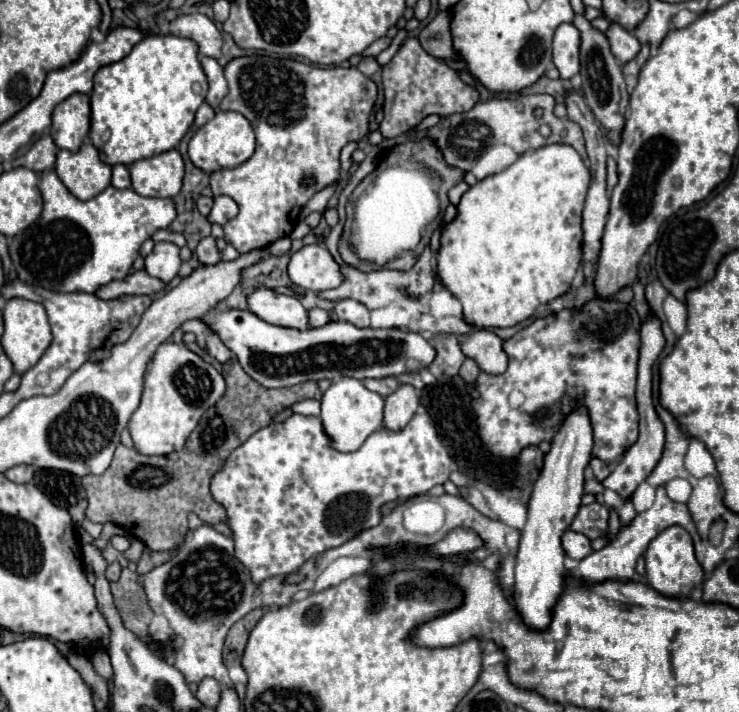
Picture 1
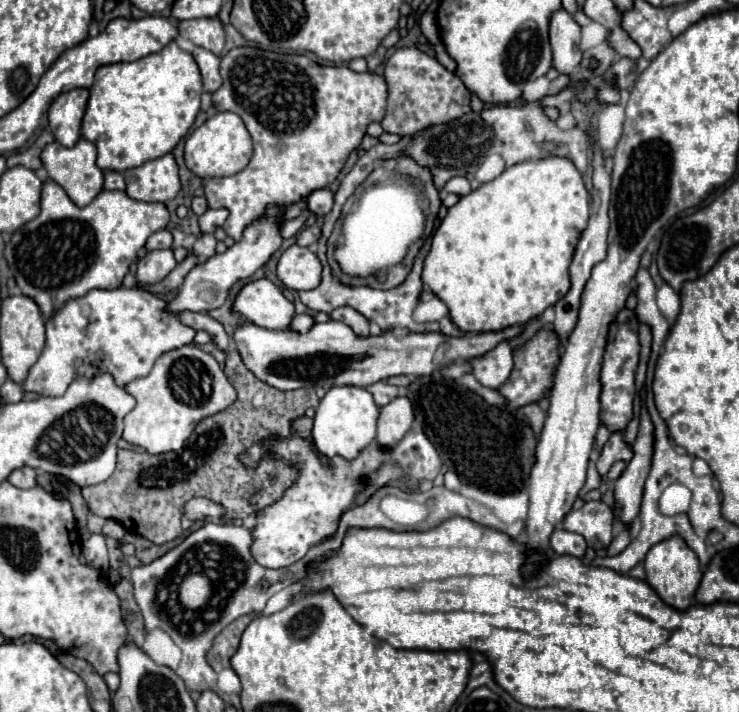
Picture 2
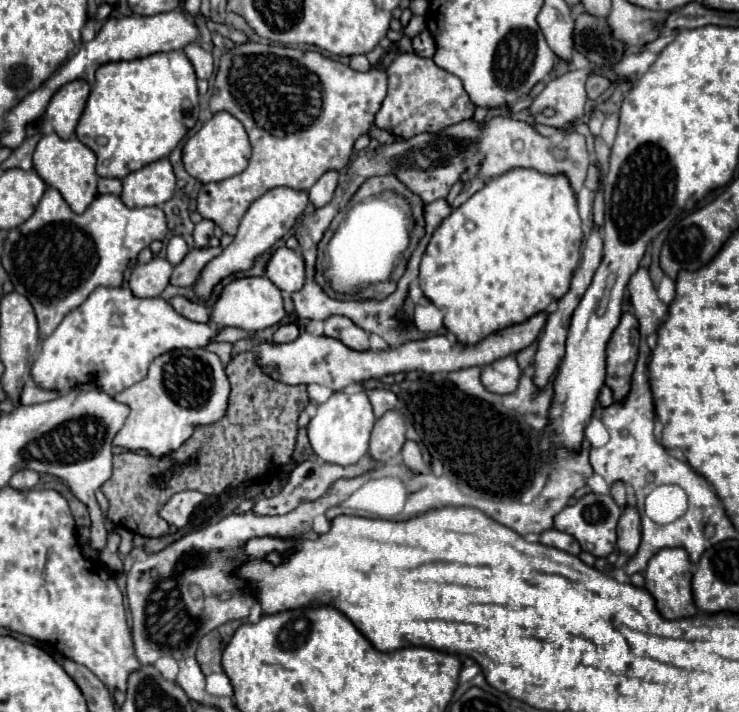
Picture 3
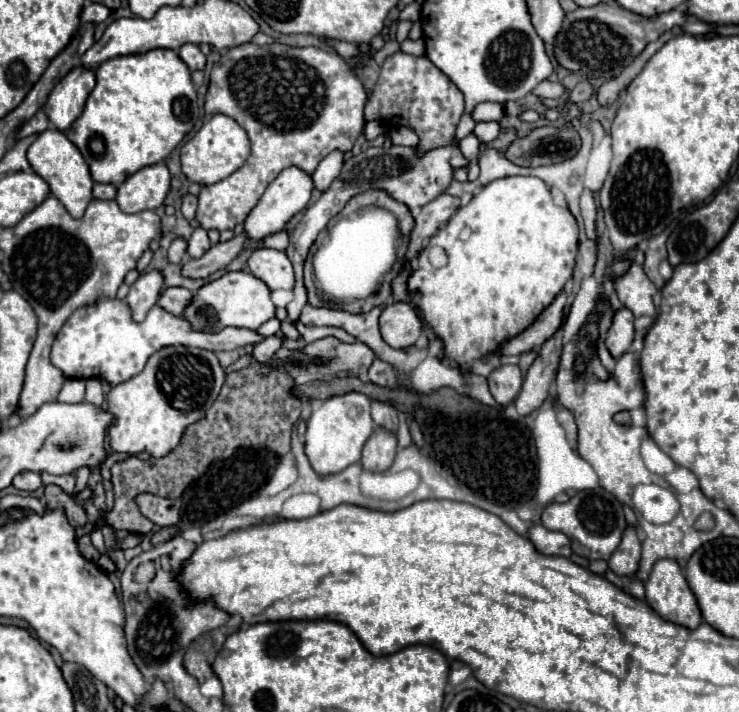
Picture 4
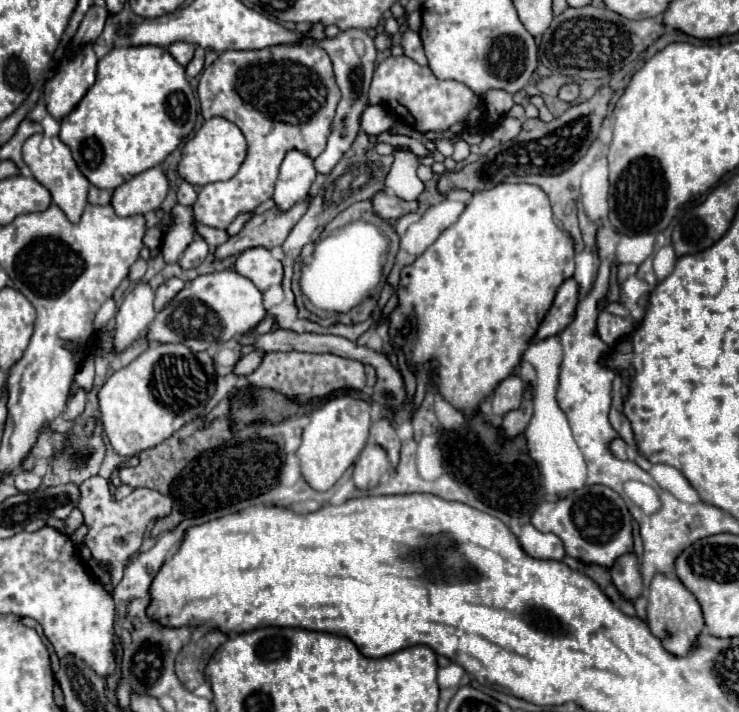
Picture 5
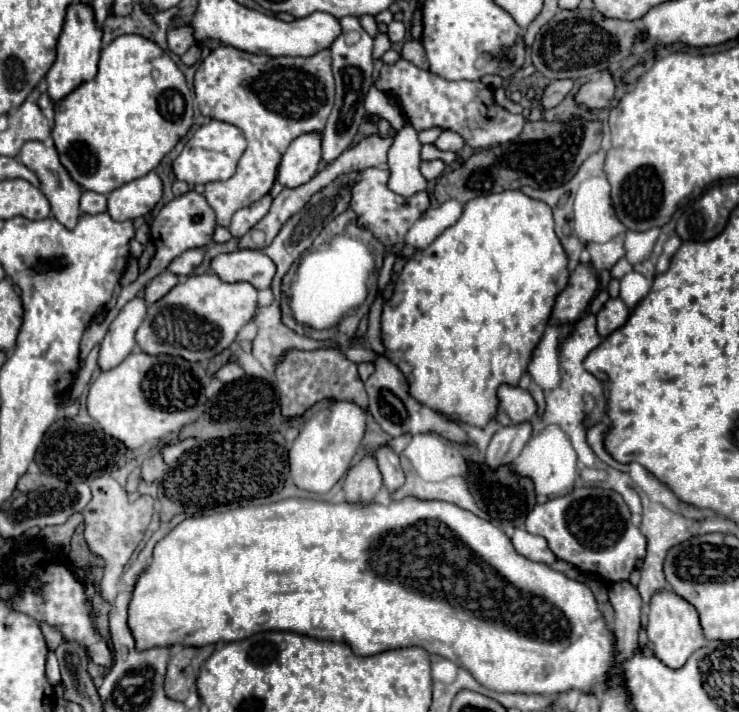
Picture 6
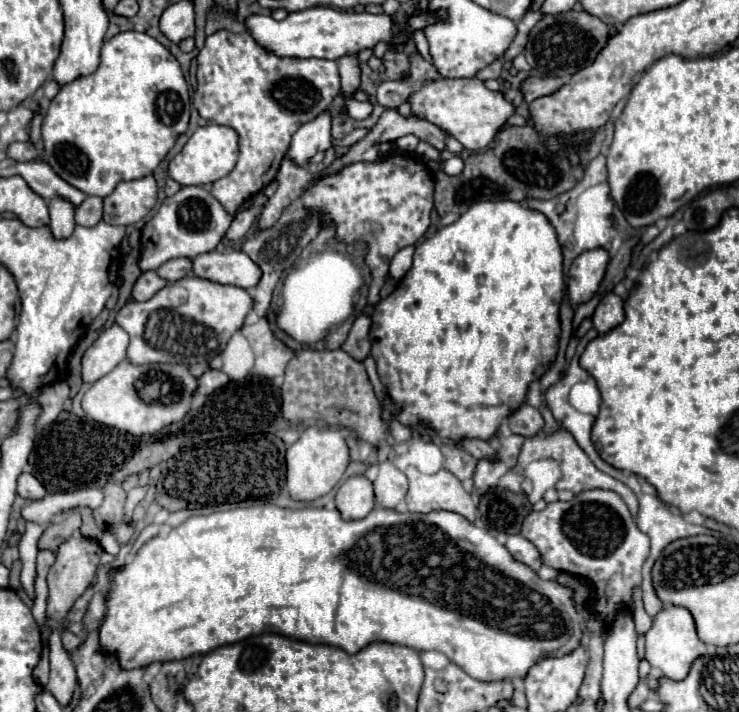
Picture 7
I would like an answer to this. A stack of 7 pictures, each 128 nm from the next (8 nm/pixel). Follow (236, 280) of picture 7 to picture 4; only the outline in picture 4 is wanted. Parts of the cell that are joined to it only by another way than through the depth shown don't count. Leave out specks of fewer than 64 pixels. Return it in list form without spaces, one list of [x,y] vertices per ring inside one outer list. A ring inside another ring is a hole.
[[[258,248],[246,262],[248,272],[260,278],[270,290],[292,290],[294,288],[294,272],[288,256],[284,252],[272,248]]]

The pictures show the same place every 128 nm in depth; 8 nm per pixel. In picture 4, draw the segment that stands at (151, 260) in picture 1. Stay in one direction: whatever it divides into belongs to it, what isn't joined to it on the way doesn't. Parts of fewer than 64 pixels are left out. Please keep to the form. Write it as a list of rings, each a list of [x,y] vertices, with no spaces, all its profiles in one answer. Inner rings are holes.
[[[144,272],[140,278],[130,286],[130,292],[126,296],[126,304],[132,312],[132,318],[136,322],[144,320],[148,310],[158,302],[160,290],[162,290],[162,276],[160,272]]]

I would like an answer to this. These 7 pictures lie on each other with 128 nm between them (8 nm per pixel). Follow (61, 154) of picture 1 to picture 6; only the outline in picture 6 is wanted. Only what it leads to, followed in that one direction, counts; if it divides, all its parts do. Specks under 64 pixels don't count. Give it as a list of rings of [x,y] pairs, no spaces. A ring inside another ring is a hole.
[[[30,140],[30,142],[26,142],[24,148],[20,150],[18,160],[20,160],[24,166],[28,166],[32,172],[36,172],[36,176],[40,178],[42,188],[44,188],[42,192],[44,192],[44,196],[48,196],[48,202],[50,202],[50,206],[52,206],[52,216],[54,216],[60,224],[64,224],[64,228],[72,230],[72,228],[76,226],[78,218],[80,218],[80,210],[78,210],[80,186],[78,186],[76,182],[72,182],[72,178],[70,178],[70,182],[68,182],[68,172],[62,168],[62,164],[60,164],[60,160],[58,160],[56,148],[44,146],[44,144],[38,142],[38,140]]]

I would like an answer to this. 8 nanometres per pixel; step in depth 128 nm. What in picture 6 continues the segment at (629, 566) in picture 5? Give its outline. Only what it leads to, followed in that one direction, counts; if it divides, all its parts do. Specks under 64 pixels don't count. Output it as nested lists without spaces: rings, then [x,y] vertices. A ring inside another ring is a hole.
[[[616,582],[610,586],[610,604],[614,608],[612,632],[616,632],[616,656],[628,660],[638,644],[642,600],[630,582]]]

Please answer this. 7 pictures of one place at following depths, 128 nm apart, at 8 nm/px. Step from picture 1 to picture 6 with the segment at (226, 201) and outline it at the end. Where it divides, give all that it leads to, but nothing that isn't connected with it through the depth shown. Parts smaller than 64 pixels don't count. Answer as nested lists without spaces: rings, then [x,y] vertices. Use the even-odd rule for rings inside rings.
[[[194,248],[194,250],[186,250],[184,254],[180,254],[176,260],[172,260],[172,264],[168,266],[168,272],[184,278],[190,276],[204,260],[204,250],[202,248]]]

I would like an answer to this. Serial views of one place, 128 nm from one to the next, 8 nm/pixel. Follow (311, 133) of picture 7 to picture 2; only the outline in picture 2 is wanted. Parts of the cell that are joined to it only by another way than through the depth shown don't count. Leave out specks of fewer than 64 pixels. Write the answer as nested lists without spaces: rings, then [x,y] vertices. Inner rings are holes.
[[[298,200],[296,204],[290,206],[268,206],[266,212],[250,222],[242,234],[242,240],[238,240],[232,248],[228,248],[224,254],[216,254],[208,258],[206,262],[196,264],[190,274],[186,276],[182,284],[182,292],[178,290],[178,296],[168,304],[170,312],[182,312],[182,310],[192,310],[192,312],[208,312],[212,308],[220,308],[228,296],[228,290],[232,288],[234,282],[252,276],[260,266],[268,262],[268,258],[280,248],[282,244],[282,234],[280,228],[286,220],[298,218],[306,210],[304,200]]]

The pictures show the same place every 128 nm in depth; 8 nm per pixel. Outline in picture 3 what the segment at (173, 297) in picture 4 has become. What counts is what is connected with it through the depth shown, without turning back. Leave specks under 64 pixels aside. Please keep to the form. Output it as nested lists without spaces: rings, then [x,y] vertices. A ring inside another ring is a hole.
[[[174,296],[174,298],[170,300],[170,304],[172,304],[172,308],[174,308],[180,316],[184,316],[184,318],[188,318],[188,320],[208,322],[208,306],[202,304],[202,302],[192,302],[192,300],[188,300],[186,296]]]

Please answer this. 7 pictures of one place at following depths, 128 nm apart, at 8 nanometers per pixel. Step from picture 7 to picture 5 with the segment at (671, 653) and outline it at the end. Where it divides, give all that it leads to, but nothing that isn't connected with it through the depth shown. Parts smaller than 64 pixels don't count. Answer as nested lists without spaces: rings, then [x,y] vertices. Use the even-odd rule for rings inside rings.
[[[656,574],[650,584],[646,622],[648,628],[652,628],[654,636],[664,636],[664,648],[668,648],[668,652],[676,652],[676,656],[684,656],[684,652],[692,648],[692,640],[696,640],[696,636],[700,636],[700,632],[704,630],[702,610],[692,592],[688,592],[676,576],[664,574]]]

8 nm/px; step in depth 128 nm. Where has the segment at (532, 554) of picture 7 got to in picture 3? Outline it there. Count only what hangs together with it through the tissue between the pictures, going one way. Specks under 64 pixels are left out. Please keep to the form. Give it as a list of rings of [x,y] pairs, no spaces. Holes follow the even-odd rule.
[[[546,530],[540,534],[540,542],[544,546],[552,546],[552,548],[558,548],[558,550],[564,550],[572,556],[578,556],[580,554],[580,546],[578,542],[566,534],[566,532],[560,532],[560,530]]]

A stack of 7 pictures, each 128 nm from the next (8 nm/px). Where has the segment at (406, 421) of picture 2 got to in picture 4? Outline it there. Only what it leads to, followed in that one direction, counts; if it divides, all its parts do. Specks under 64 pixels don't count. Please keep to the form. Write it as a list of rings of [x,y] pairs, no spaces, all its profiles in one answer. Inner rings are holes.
[[[376,428],[376,432],[368,438],[362,450],[362,468],[366,472],[382,474],[386,472],[396,456],[396,436],[384,428]]]

